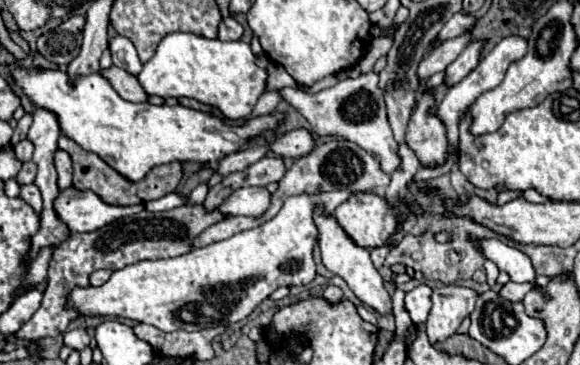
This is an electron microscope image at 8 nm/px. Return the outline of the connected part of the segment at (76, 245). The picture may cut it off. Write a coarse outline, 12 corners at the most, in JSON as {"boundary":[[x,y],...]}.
{"boundary":[[200,205],[140,211],[72,233],[16,337],[56,337],[66,301],[98,269],[180,257],[224,213]]}

